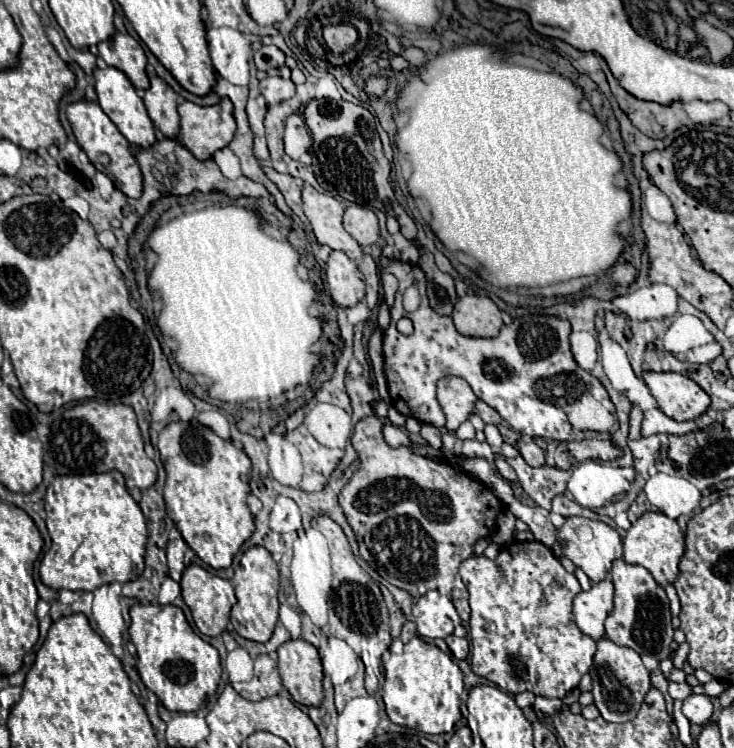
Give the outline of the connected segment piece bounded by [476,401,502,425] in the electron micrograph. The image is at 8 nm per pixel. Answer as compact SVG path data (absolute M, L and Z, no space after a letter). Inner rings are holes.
M476 401L476 413L484 419L484 423L492 423L492 425L500 425L500 415L490 407L490 405L484 405L484 401Z

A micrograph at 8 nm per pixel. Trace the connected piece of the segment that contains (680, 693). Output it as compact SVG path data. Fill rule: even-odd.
M670 683L668 687L668 693L674 697L674 699L684 699L692 693L692 687L688 683Z

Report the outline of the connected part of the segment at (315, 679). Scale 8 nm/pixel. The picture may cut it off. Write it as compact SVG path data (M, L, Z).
M290 639L278 647L278 669L284 687L290 691L292 699L300 705L320 705L324 699L322 691L322 663L318 649L304 639Z

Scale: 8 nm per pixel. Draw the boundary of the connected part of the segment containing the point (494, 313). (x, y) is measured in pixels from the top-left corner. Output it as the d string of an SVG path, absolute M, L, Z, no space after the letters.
M464 295L452 311L454 325L468 337L496 337L502 327L502 311L486 295Z

